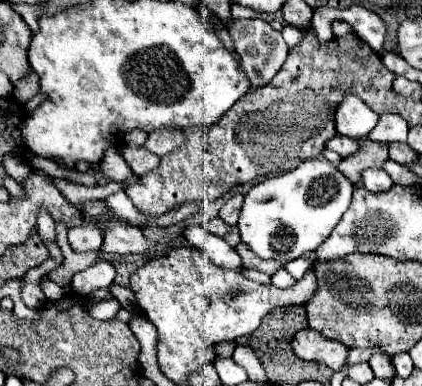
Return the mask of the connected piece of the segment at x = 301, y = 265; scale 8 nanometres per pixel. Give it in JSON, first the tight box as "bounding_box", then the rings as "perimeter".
{"bounding_box":[285,258,311,278],"perimeter":[[[297,258],[297,260],[291,260],[285,268],[289,270],[289,274],[291,274],[293,278],[301,278],[303,272],[307,272],[309,266],[311,266],[311,262],[309,262],[307,258]]]}

